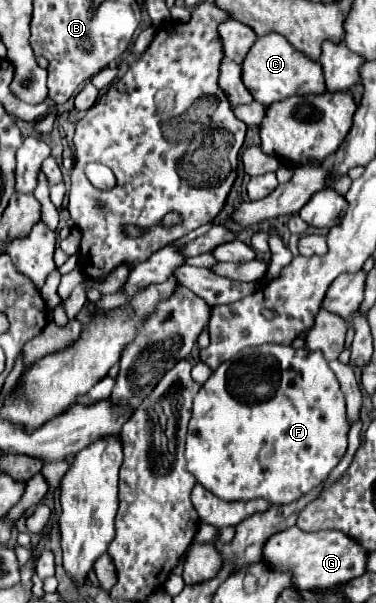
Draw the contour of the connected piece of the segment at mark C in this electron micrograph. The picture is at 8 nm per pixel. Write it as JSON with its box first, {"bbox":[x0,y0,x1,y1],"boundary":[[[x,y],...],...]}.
{"bbox":[241,34,327,106],"boundary":[[[269,34],[269,36],[259,38],[253,44],[253,48],[249,50],[241,68],[243,68],[243,84],[247,84],[247,90],[263,106],[285,100],[293,94],[307,96],[307,94],[323,94],[327,90],[325,80],[323,80],[323,72],[321,72],[321,64],[307,58],[299,50],[295,50],[279,34]]]}

